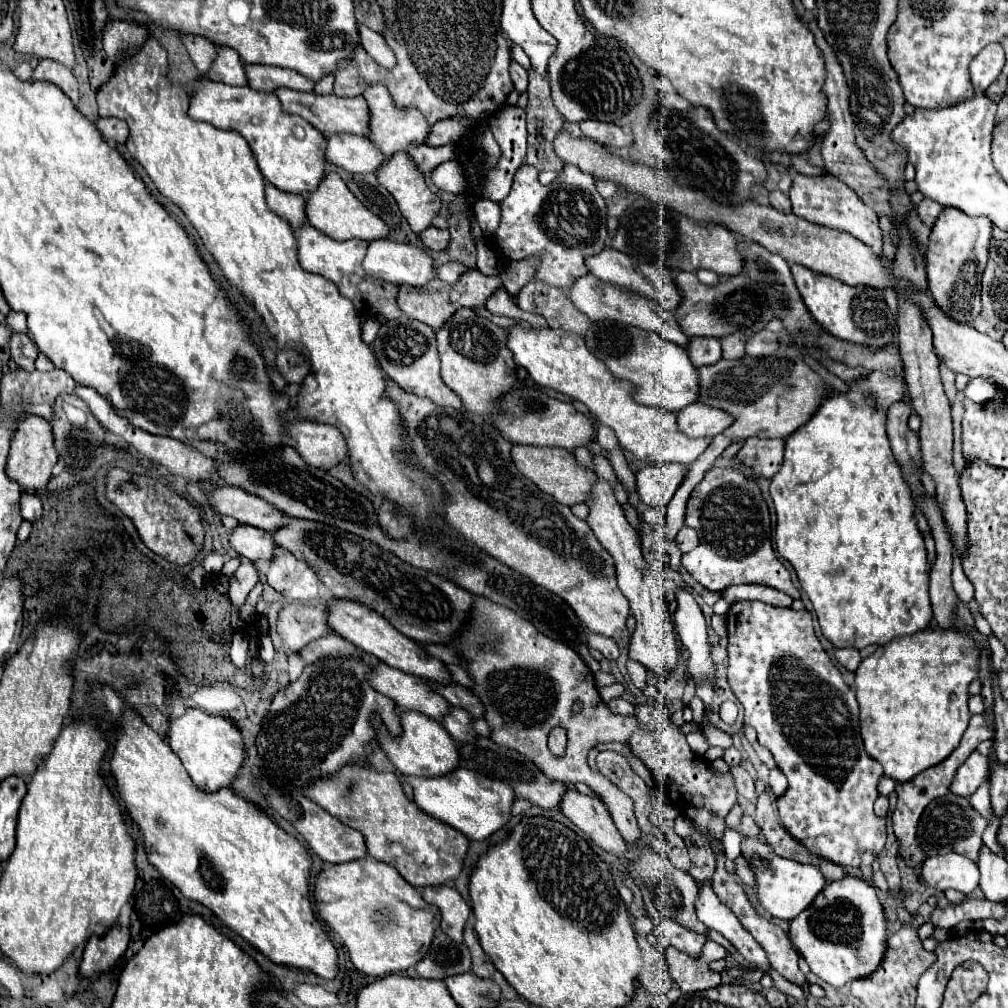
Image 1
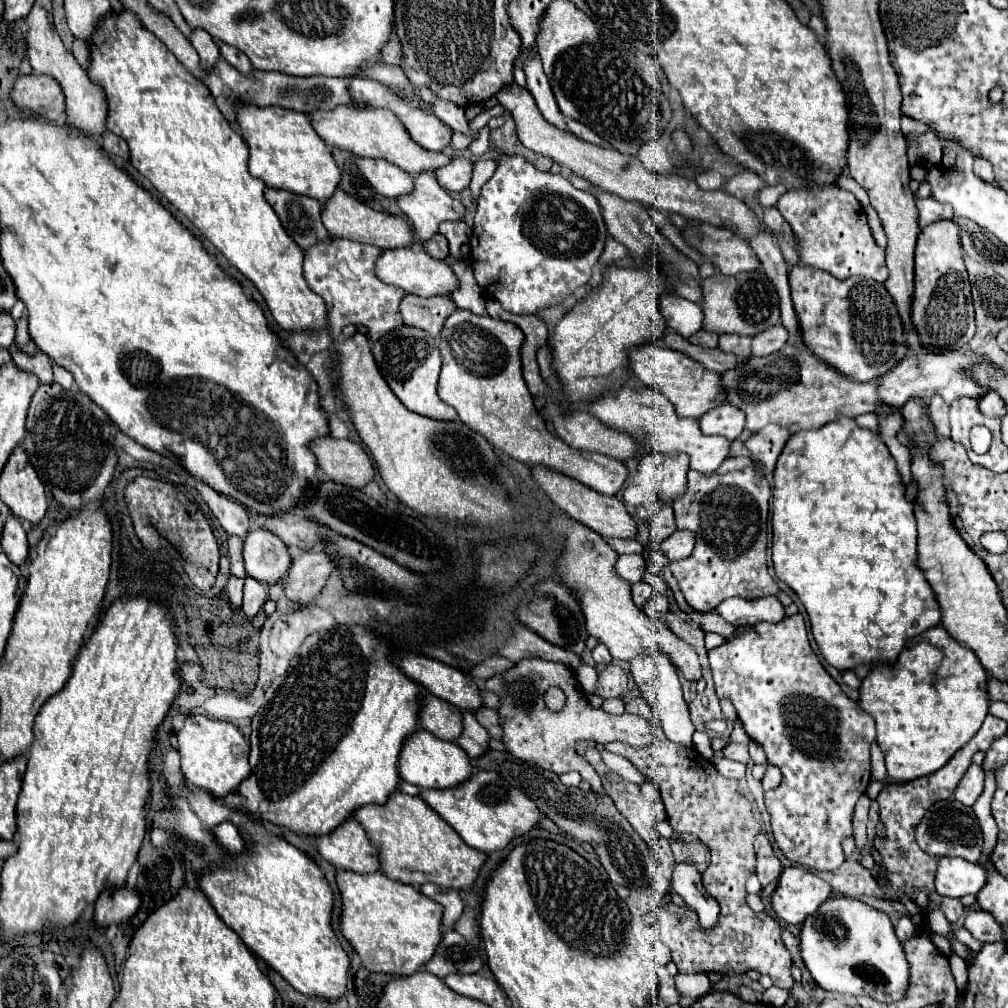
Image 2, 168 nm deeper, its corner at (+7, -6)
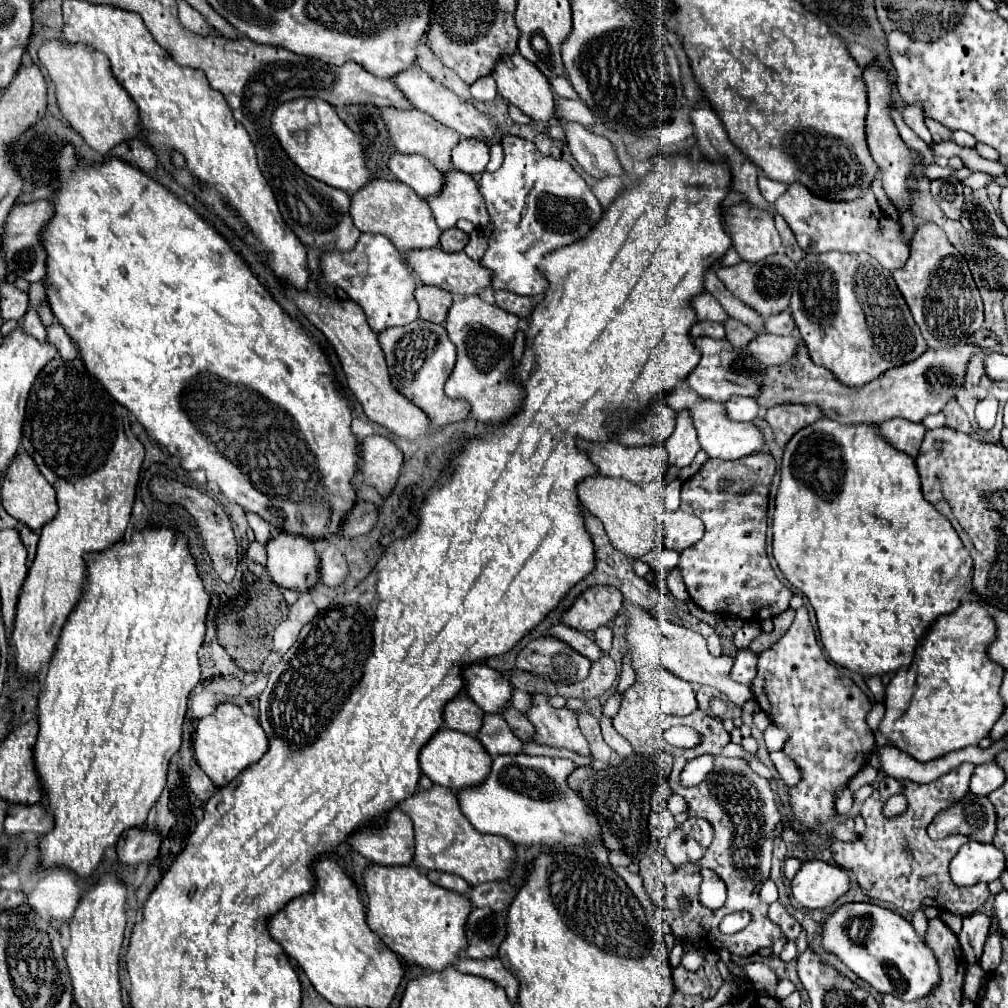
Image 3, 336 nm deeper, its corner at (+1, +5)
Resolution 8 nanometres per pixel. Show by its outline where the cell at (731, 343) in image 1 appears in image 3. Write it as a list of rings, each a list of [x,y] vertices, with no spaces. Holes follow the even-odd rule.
[[[728,318],[726,322],[724,322],[724,328],[726,328],[726,340],[730,342],[730,344],[734,344],[734,346],[746,346],[752,338],[756,338],[756,332],[748,326],[748,324],[744,324],[744,322],[738,322],[738,320],[734,320],[734,318]]]

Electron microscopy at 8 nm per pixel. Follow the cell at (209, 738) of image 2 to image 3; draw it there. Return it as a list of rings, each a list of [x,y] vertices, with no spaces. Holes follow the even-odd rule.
[[[222,702],[218,708],[196,722],[194,730],[194,758],[200,764],[200,768],[206,772],[206,776],[214,782],[214,786],[222,788],[232,778],[236,778],[244,768],[258,762],[264,752],[268,750],[268,738],[264,736],[264,730],[260,728],[258,720],[252,716],[246,716],[236,704]]]

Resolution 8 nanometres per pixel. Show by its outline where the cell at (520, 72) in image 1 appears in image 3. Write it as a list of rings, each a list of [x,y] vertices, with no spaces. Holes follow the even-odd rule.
[[[520,54],[506,56],[504,60],[498,60],[492,76],[498,84],[498,94],[502,98],[506,98],[510,104],[520,108],[534,124],[540,124],[542,128],[550,128],[554,120],[554,96],[550,90],[550,82],[534,64],[530,64]]]

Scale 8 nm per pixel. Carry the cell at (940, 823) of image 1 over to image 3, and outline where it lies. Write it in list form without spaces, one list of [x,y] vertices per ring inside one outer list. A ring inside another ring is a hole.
[[[968,792],[962,800],[942,810],[928,826],[932,840],[946,838],[950,834],[964,834],[974,842],[988,844],[996,832],[996,814],[986,796]]]

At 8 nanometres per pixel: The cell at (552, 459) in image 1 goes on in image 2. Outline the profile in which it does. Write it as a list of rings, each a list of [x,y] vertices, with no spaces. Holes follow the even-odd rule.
[[[534,467],[532,469],[532,477],[538,483],[538,487],[544,489],[546,495],[560,509],[564,509],[572,519],[576,519],[578,523],[590,527],[598,535],[602,535],[602,537],[618,537],[618,539],[636,539],[636,521],[626,511],[624,503],[618,497],[602,495],[602,493],[598,493],[598,491],[582,485],[580,481],[570,479],[570,477],[562,475],[562,473],[556,473],[556,471],[546,469],[546,467]]]

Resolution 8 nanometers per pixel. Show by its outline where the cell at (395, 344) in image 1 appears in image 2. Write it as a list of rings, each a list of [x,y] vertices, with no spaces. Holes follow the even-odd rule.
[[[400,327],[400,329],[384,335],[380,341],[376,341],[376,345],[372,347],[372,353],[374,353],[378,367],[388,369],[388,371],[382,371],[382,375],[404,407],[408,407],[410,411],[414,411],[418,415],[438,419],[438,421],[456,421],[458,419],[456,411],[452,407],[448,407],[446,403],[442,403],[436,393],[438,375],[440,375],[440,367],[442,367],[442,355],[440,355],[440,349],[438,349],[434,337],[430,337],[426,331],[416,329],[416,327]]]

